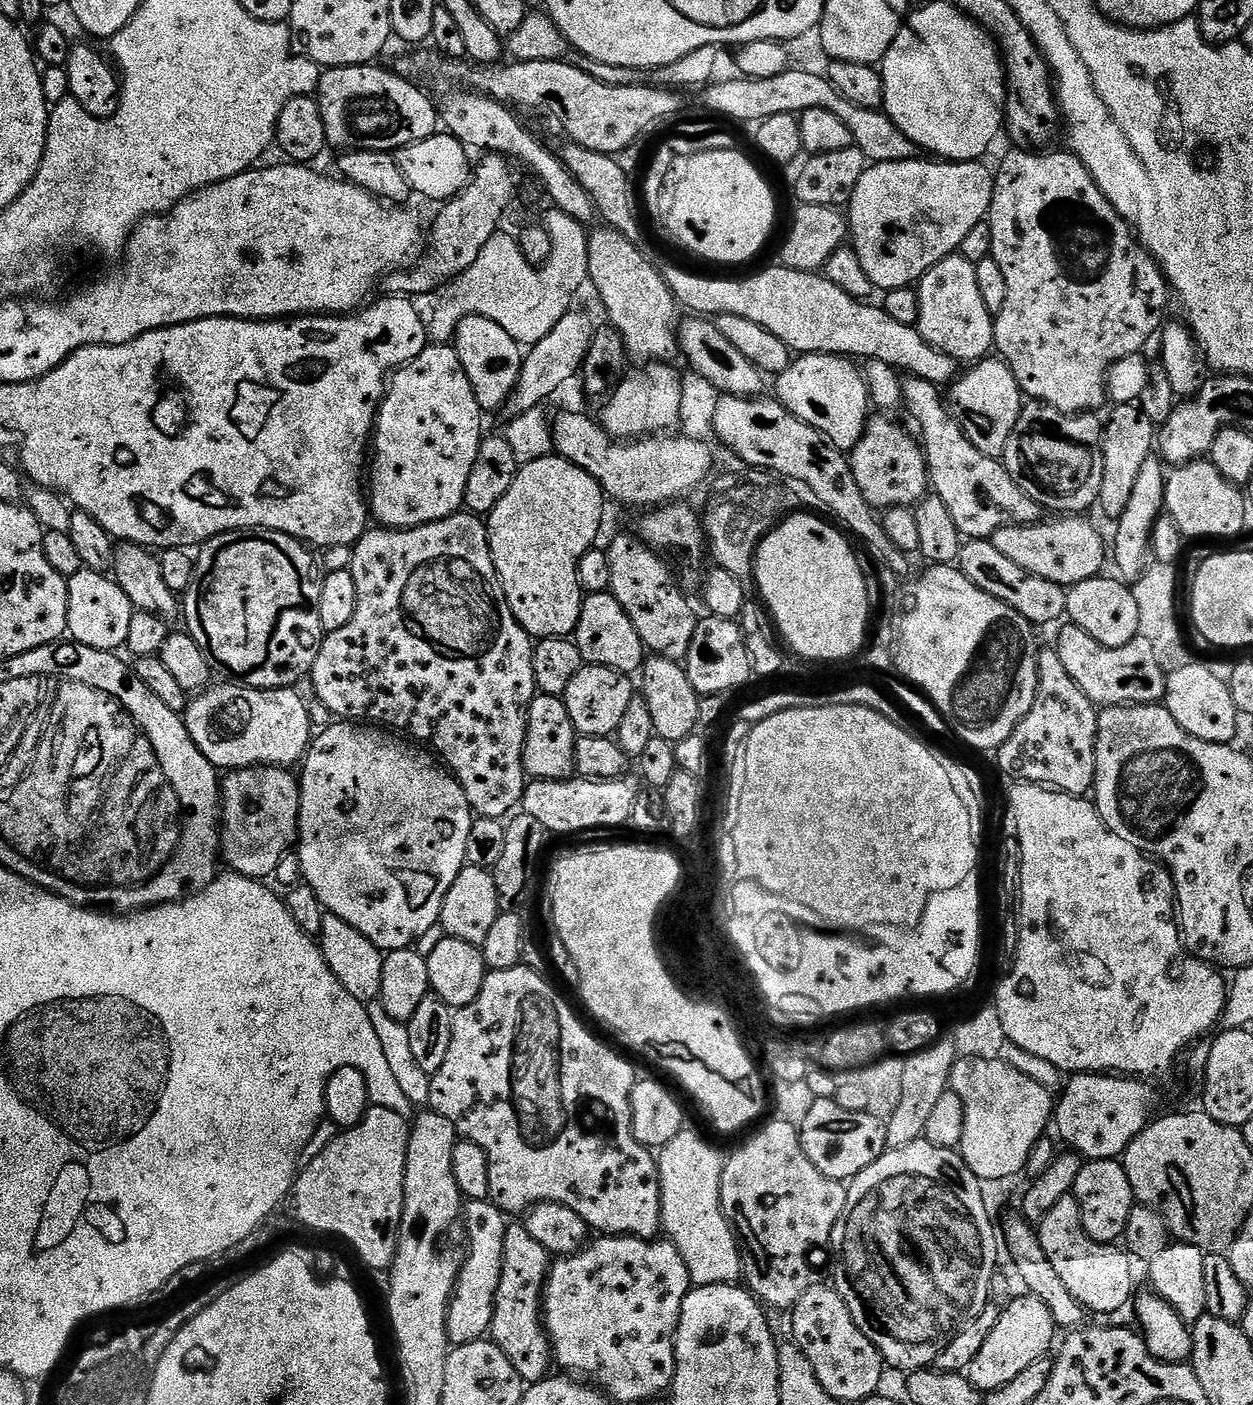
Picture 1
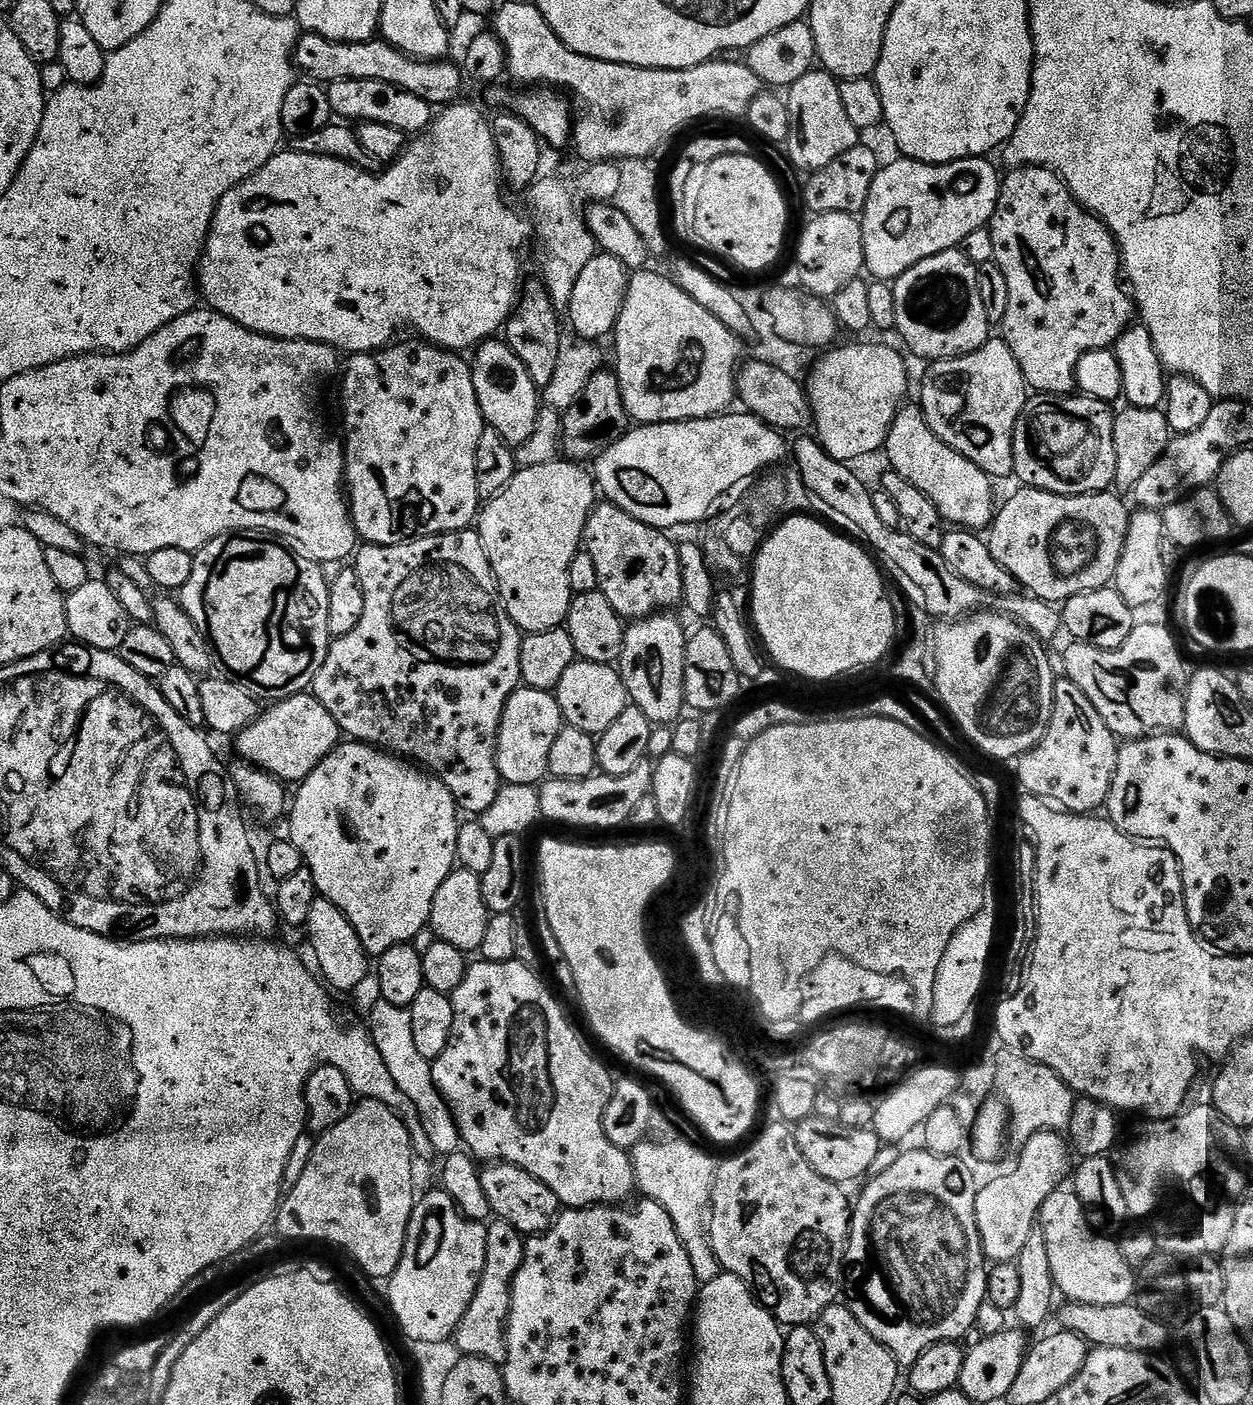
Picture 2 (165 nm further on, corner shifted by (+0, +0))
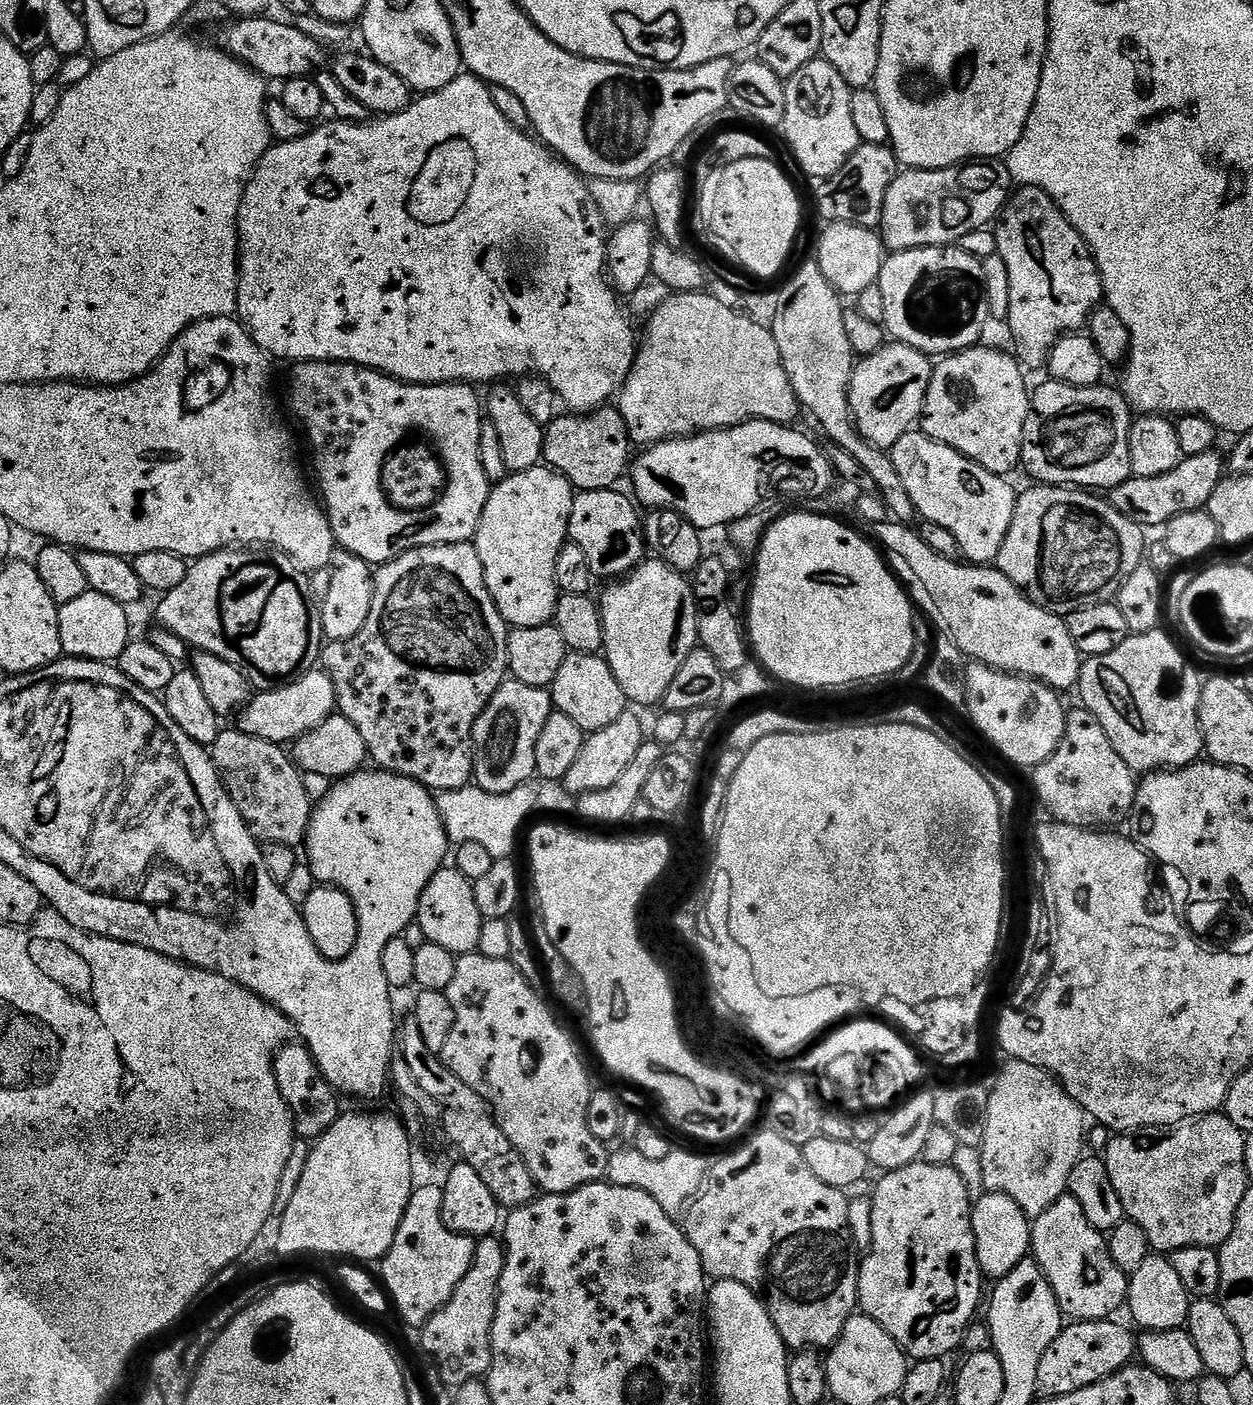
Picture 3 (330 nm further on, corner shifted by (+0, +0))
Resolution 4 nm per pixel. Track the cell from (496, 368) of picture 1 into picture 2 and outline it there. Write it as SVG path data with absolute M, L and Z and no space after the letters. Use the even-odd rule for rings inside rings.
M500 338L484 341L475 349L471 357L472 377L474 378L474 394L478 394L478 406L484 415L484 423L489 428L498 430L506 443L519 446L527 442L542 409L541 393L534 378L526 374L526 366L510 350L510 346Z

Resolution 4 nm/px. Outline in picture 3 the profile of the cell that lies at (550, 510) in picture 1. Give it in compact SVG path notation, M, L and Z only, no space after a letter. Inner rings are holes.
M547 466L511 473L489 491L474 543L482 558L486 586L512 628L542 626L555 617L554 566L568 540L573 495L572 483Z

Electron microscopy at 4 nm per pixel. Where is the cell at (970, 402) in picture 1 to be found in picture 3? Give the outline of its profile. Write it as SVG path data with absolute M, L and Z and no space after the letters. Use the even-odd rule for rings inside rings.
M977 346L965 352L953 352L945 356L933 367L930 386L926 390L924 413L921 414L919 427L930 438L958 450L968 460L990 470L996 476L1007 477L1008 472L1021 467L1020 455L1024 441L1024 427L1028 417L1030 387L1024 381L1026 375L1015 355L999 352L996 348Z

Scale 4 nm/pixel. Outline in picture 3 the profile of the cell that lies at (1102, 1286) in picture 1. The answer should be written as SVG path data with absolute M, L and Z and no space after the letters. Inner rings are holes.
M1065 1194L1046 1210L1046 1214L1035 1217L1031 1221L1032 1241L1031 1255L1038 1262L1042 1274L1050 1282L1054 1294L1058 1298L1058 1306L1069 1321L1107 1320L1115 1317L1116 1311L1125 1307L1128 1298L1129 1277L1118 1266L1114 1266L1114 1258L1110 1258L1110 1250L1105 1233L1099 1232L1090 1222L1086 1222L1086 1213L1078 1198Z

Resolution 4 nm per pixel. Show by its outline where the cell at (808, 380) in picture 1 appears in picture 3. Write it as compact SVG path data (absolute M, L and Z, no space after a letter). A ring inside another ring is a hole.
M885 342L878 351L863 357L853 367L848 401L852 407L852 419L867 444L891 450L902 434L917 427L924 413L926 390L930 386L933 367L933 361L926 353L899 342Z

